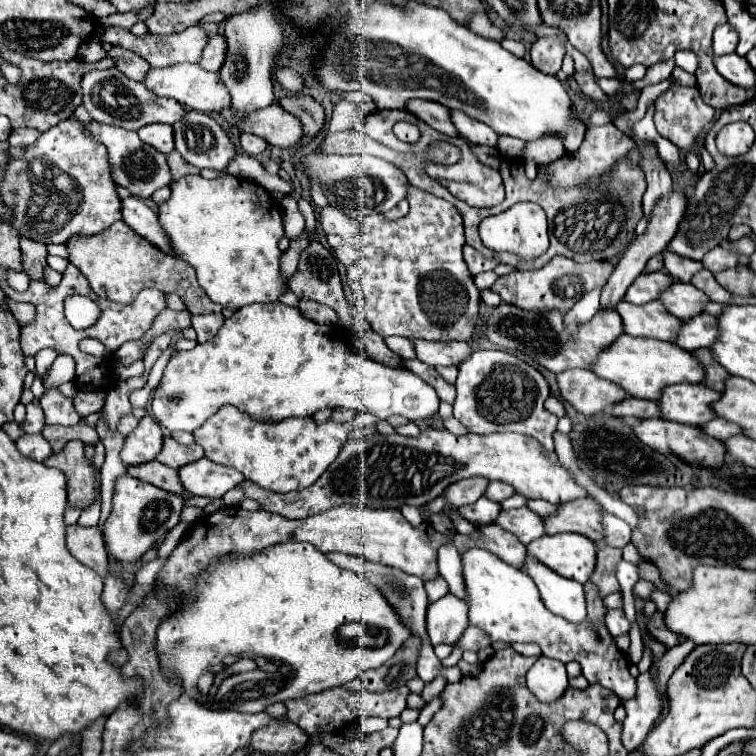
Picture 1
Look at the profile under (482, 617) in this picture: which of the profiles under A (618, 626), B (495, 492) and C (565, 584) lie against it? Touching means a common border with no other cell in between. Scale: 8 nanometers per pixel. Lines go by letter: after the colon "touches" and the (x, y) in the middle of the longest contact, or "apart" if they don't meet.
A: touches (606, 626)
B: apart
C: touches (549, 609)

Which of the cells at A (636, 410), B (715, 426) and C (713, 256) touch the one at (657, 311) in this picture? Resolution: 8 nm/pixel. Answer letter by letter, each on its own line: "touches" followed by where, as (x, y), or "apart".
A: apart
B: apart
C: apart

